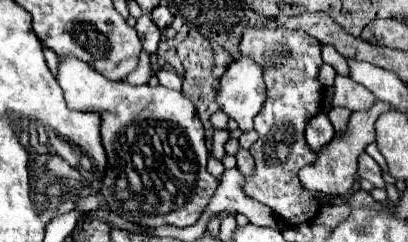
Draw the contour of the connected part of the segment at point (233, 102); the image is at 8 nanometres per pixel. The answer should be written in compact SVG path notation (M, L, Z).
M246 56L232 62L220 78L218 104L244 132L252 128L252 118L264 106L266 96L264 70Z

